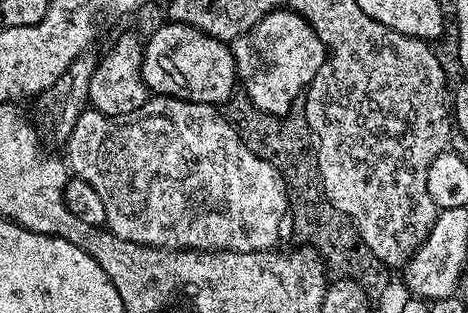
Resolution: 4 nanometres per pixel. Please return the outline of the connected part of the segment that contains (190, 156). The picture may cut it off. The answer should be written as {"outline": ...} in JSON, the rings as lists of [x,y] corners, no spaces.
{"outline":[[[153,95],[143,103],[137,110],[119,117],[108,117],[97,109],[86,108],[79,115],[75,127],[71,131],[67,142],[69,157],[67,165],[74,178],[88,181],[98,195],[105,208],[103,214],[104,224],[119,239],[139,243],[140,245],[153,245],[157,249],[199,249],[202,251],[216,251],[226,249],[227,251],[239,251],[240,253],[254,253],[264,249],[272,249],[281,237],[281,224],[287,221],[289,212],[287,191],[281,174],[275,171],[271,163],[267,163],[252,148],[245,146],[241,133],[221,114],[222,110],[215,105],[204,105],[187,101],[184,97],[167,97],[164,95]]]}

